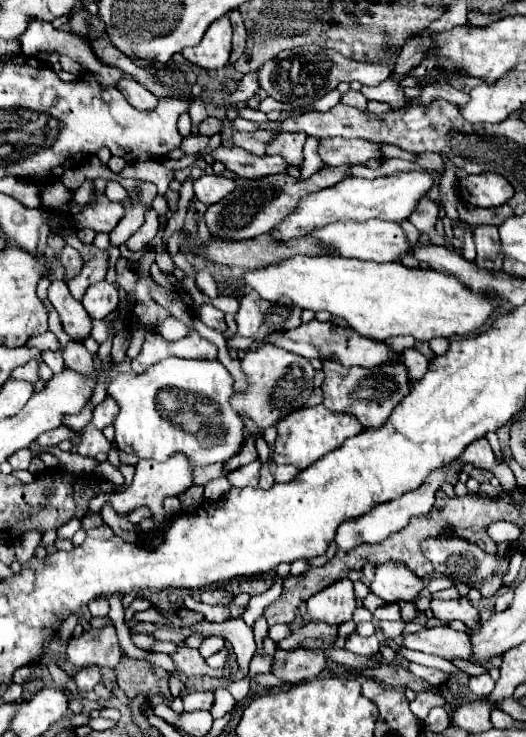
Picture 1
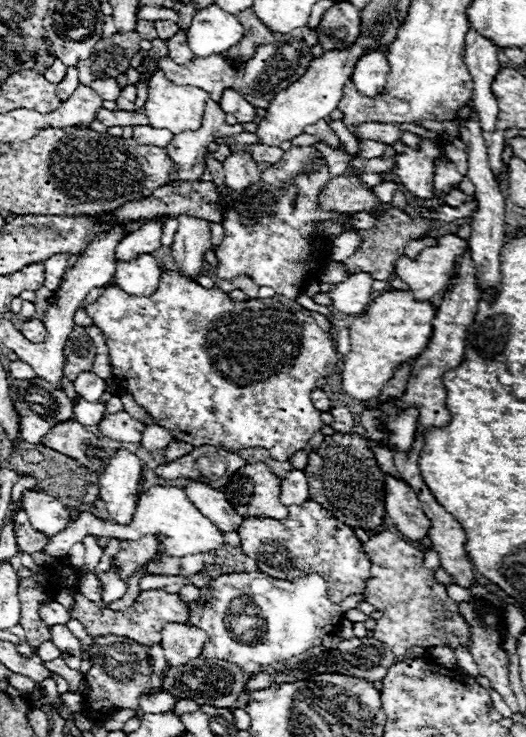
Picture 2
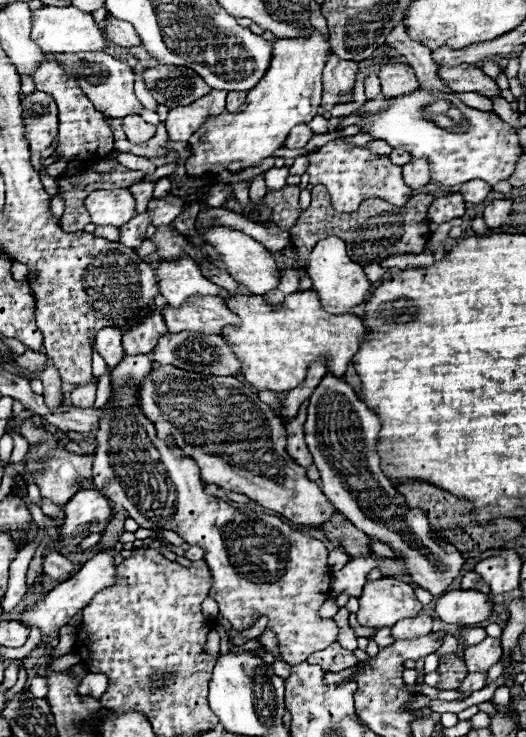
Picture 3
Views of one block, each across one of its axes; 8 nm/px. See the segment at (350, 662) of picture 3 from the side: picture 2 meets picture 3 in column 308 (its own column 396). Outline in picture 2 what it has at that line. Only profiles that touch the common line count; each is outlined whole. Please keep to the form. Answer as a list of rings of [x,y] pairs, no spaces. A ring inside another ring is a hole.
[[[350,638],[350,640],[342,640],[336,648],[326,648],[326,646],[318,646],[318,648],[310,648],[308,652],[300,654],[300,656],[294,656],[290,660],[284,660],[284,662],[276,662],[276,664],[270,664],[270,666],[262,666],[256,674],[260,672],[266,672],[272,682],[276,684],[284,684],[284,682],[298,682],[298,680],[306,680],[314,674],[346,674],[346,676],[358,676],[358,678],[364,678],[364,680],[382,680],[388,672],[388,668],[396,662],[402,662],[402,660],[416,660],[416,658],[422,658],[424,656],[424,648],[410,648],[406,650],[404,656],[396,656],[392,654],[380,640],[376,638]]]

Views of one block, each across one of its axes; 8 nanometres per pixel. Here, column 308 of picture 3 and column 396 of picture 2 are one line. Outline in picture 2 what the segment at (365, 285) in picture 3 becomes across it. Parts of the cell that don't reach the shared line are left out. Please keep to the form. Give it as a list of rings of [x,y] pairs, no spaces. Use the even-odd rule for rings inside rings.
[[[454,234],[440,236],[438,246],[420,250],[420,254],[416,258],[408,258],[406,254],[400,254],[394,262],[394,274],[396,274],[396,278],[400,278],[402,282],[408,284],[408,290],[414,294],[416,300],[430,300],[432,296],[436,296],[440,290],[444,290],[450,284],[450,278],[454,272],[454,258],[460,256],[464,250],[466,250],[466,240],[462,240]]]

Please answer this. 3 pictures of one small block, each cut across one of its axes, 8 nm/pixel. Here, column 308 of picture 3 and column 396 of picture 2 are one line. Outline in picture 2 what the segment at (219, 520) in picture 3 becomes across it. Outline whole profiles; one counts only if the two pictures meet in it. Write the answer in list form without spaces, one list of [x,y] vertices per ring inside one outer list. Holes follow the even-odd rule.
[[[380,532],[364,542],[372,560],[370,580],[366,582],[366,602],[376,606],[384,616],[374,628],[374,638],[382,640],[396,656],[402,656],[410,646],[448,646],[470,644],[470,630],[458,612],[458,604],[446,596],[444,584],[438,584],[432,570],[424,566],[424,552],[400,540],[392,532]]]

